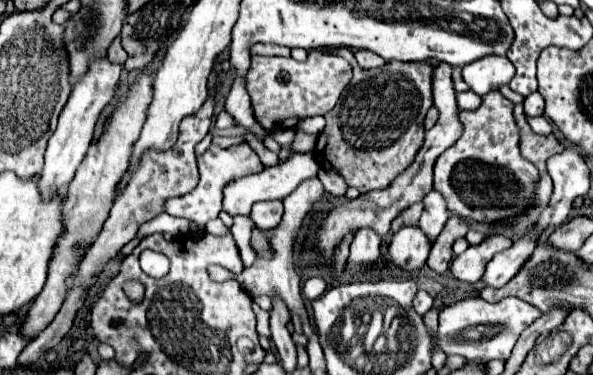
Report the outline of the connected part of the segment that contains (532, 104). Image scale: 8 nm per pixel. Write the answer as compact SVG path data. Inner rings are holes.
M532 93L524 99L524 113L528 117L536 117L536 115L544 115L544 99L540 93Z

